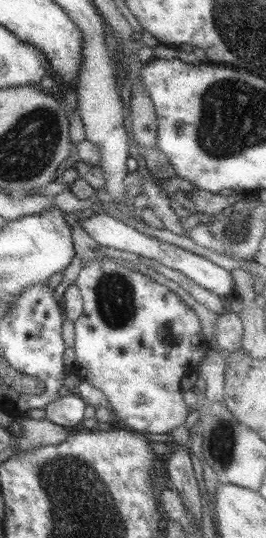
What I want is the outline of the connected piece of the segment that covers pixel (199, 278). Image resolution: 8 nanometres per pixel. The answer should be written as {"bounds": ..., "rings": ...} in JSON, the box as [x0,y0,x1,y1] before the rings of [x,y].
{"bounds":[81,213,234,296],"rings":[[[105,213],[92,214],[88,218],[82,219],[81,228],[98,245],[128,251],[128,253],[135,253],[138,256],[158,261],[158,263],[161,263],[166,267],[183,273],[188,277],[188,279],[194,281],[198,286],[205,288],[218,296],[234,294],[234,283],[230,272],[224,270],[213,262],[210,262],[204,257],[198,256],[190,251],[186,251],[176,245],[160,241],[157,238],[144,235],[131,226],[124,224],[121,220],[110,217],[110,215]]]}

